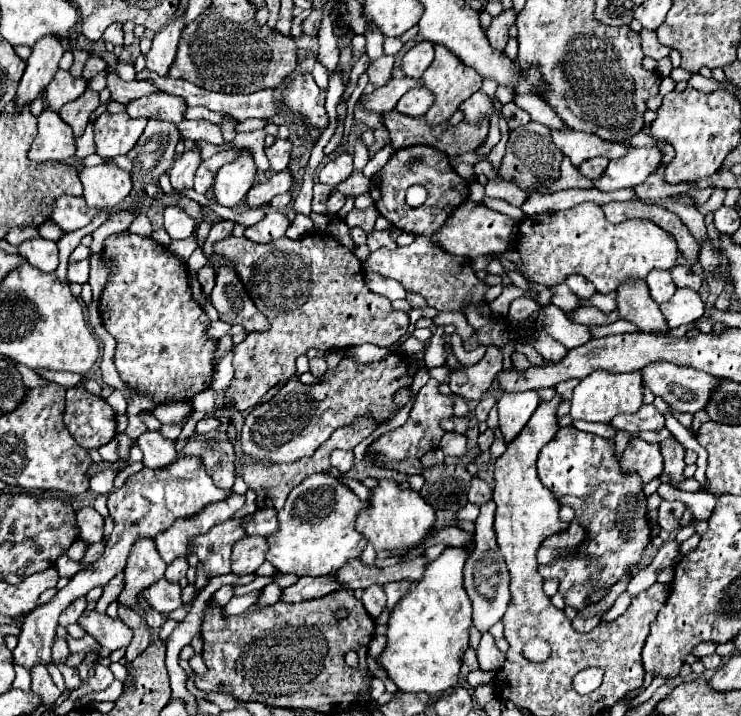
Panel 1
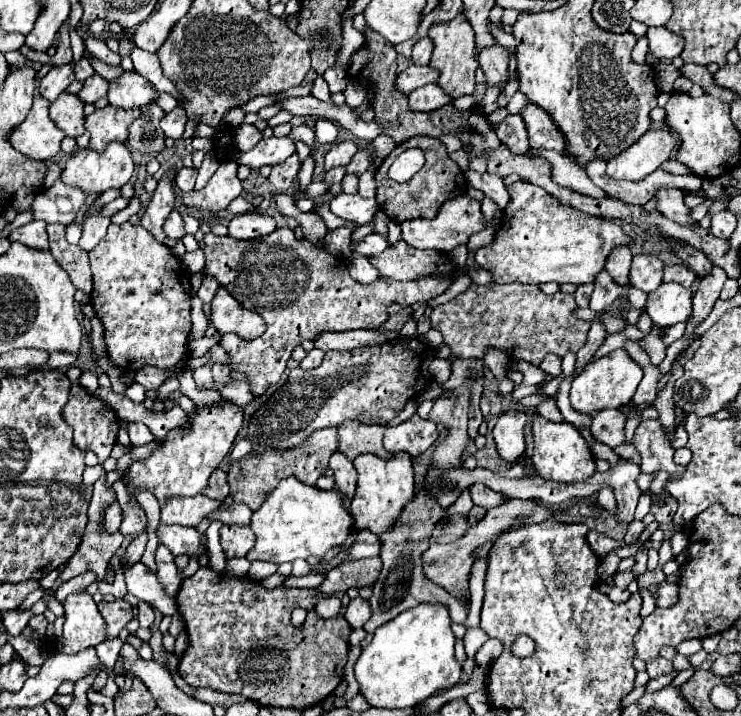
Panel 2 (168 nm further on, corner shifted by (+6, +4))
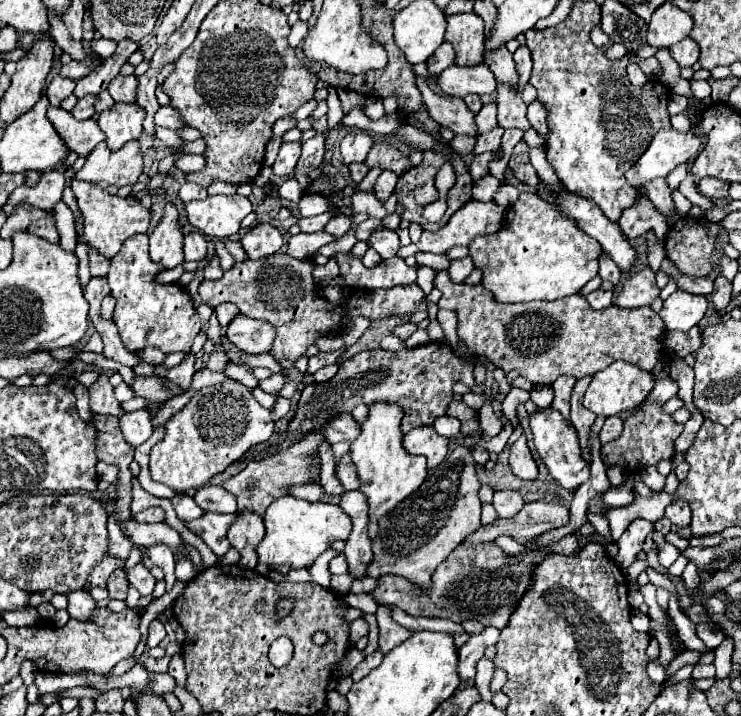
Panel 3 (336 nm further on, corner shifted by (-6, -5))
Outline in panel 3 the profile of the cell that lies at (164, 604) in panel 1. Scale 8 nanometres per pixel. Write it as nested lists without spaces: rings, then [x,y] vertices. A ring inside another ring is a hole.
[[[138,562],[134,568],[128,568],[126,576],[128,576],[128,582],[140,592],[140,596],[148,596],[148,594],[154,592],[156,580],[142,562]]]

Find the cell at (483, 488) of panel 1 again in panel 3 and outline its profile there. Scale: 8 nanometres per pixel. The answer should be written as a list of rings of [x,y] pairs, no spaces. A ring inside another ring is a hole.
[[[504,490],[504,492],[494,492],[494,508],[496,512],[500,514],[500,518],[514,518],[522,506],[524,506],[524,500],[518,492],[514,490]]]

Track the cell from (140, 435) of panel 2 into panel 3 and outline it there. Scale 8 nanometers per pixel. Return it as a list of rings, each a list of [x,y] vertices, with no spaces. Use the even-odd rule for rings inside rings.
[[[136,410],[136,412],[128,412],[124,414],[124,418],[118,418],[120,420],[120,430],[124,434],[124,438],[136,448],[140,444],[144,444],[154,428],[152,428],[152,422],[150,422],[150,414],[146,410]]]

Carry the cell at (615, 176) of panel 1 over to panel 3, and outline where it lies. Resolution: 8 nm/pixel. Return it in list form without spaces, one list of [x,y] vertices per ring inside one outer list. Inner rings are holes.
[[[674,128],[660,130],[640,160],[626,172],[632,186],[644,186],[654,178],[666,178],[676,166],[690,162],[702,146],[702,138],[694,132],[678,132]]]

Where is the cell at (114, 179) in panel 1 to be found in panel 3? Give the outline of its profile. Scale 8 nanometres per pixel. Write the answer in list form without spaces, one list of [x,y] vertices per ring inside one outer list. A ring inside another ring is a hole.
[[[100,142],[86,158],[84,168],[76,174],[78,180],[102,184],[102,186],[128,186],[136,184],[142,174],[142,150],[140,142],[126,142],[120,150],[108,150],[106,142]]]

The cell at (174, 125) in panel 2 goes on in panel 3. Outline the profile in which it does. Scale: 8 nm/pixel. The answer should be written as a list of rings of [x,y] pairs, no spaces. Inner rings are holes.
[[[162,106],[160,112],[156,112],[156,118],[154,118],[156,126],[164,126],[164,128],[170,128],[170,130],[178,130],[184,126],[180,114],[176,114],[172,108],[166,108]]]

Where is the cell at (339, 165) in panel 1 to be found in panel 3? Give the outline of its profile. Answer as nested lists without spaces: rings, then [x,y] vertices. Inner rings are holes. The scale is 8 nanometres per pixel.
[[[360,130],[356,134],[346,134],[340,142],[340,152],[342,152],[342,160],[344,164],[352,164],[352,162],[364,162],[366,160],[366,154],[370,152],[374,140],[368,132]]]

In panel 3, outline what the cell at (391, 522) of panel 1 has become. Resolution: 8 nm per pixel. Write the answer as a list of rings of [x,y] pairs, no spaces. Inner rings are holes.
[[[368,404],[368,418],[360,424],[360,436],[352,442],[352,462],[358,468],[362,480],[360,492],[366,494],[370,506],[370,520],[378,522],[396,504],[416,492],[426,480],[426,458],[412,456],[402,446],[400,422],[404,418],[404,408],[396,404]]]

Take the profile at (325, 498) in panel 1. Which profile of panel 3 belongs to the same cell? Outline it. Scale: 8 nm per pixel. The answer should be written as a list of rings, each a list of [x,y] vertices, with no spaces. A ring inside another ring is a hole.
[[[284,496],[272,502],[264,514],[264,524],[266,536],[256,548],[256,570],[264,576],[268,576],[268,564],[292,564],[292,568],[304,568],[306,564],[312,564],[322,552],[330,548],[334,540],[346,540],[352,530],[352,522],[340,506],[328,502],[308,502],[294,496]]]

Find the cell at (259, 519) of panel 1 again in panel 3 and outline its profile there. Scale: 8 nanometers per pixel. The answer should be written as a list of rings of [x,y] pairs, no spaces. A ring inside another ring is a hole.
[[[204,512],[200,518],[196,518],[196,522],[184,522],[184,526],[188,530],[192,530],[196,536],[200,536],[210,546],[210,550],[218,558],[222,558],[230,548],[230,542],[226,538],[226,530],[234,518],[236,518],[236,514]]]

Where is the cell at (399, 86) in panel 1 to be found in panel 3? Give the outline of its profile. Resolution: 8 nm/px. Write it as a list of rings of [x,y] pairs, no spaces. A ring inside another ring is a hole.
[[[482,62],[476,66],[450,66],[446,68],[438,82],[440,90],[448,96],[464,98],[468,94],[492,94],[496,90],[496,78],[492,78],[490,68]]]

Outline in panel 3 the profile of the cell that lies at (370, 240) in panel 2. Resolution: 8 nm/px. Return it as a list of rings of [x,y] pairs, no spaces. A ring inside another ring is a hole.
[[[470,200],[468,204],[464,204],[458,212],[454,212],[454,216],[448,220],[448,224],[444,228],[440,228],[438,232],[422,232],[422,238],[418,244],[410,244],[400,248],[402,250],[402,258],[412,256],[416,252],[432,252],[432,254],[446,254],[452,246],[468,246],[476,236],[484,236],[484,234],[494,234],[496,230],[502,228],[504,222],[504,212],[506,208],[494,204],[494,202],[478,202],[478,200]]]

